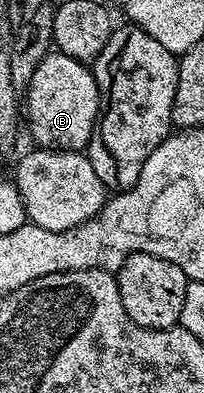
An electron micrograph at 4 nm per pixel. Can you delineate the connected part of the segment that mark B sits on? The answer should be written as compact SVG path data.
M51 50L36 65L32 81L24 92L24 119L30 122L30 135L39 148L47 151L85 152L90 134L98 122L98 81L87 64L68 57L62 51Z

